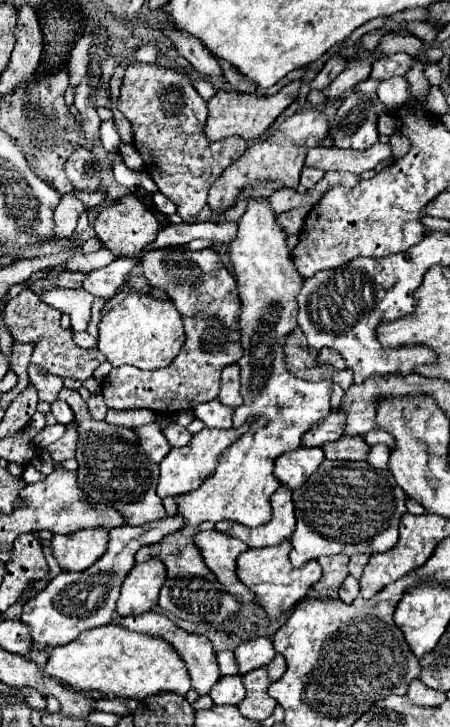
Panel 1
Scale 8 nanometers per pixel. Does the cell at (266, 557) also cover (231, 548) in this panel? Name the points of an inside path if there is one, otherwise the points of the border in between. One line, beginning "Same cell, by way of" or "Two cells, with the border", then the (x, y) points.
Two cells, with the border (248, 548), (246, 552), (241, 552), (236, 559), (236, 573), (239, 580), (254, 594), (254, 603)

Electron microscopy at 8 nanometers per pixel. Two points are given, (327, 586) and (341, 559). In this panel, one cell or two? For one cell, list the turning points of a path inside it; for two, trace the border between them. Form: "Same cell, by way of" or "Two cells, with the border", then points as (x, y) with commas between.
Same cell, by way of (335, 577)

